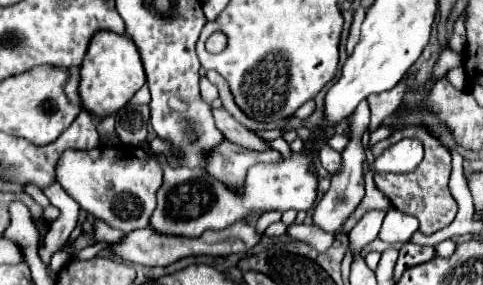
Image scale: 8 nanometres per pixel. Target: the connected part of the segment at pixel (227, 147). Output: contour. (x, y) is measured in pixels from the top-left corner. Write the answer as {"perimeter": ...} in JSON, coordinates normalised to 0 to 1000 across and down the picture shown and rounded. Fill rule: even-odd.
{"perimeter":[[[472,491],[455,498],[455,512],[447,512],[447,526],[439,526],[439,540],[431,540],[431,604],[451,625],[455,639],[472,639],[472,653],[489,653],[497,660],[509,618],[509,596],[530,575],[530,568],[571,568],[580,561],[580,533],[576,526],[509,526],[501,512],[489,512]]]}

